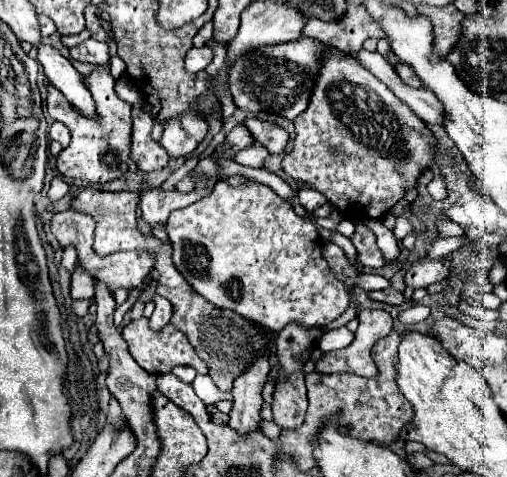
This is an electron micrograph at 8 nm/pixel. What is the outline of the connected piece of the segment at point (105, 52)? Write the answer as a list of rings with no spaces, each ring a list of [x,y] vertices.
[[[93,38],[85,40],[83,44],[69,50],[73,60],[87,62],[87,64],[103,64],[109,60],[109,46],[105,42],[97,42]]]

